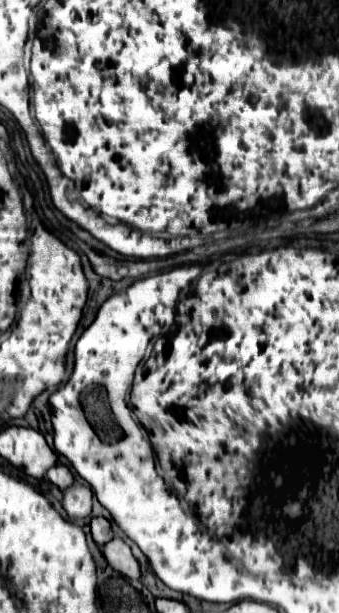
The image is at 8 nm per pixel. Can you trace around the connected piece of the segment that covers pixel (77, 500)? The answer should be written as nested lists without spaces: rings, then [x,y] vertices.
[[[75,484],[75,486],[67,488],[65,496],[63,496],[63,508],[69,514],[69,518],[73,518],[73,520],[87,518],[91,514],[91,508],[93,508],[91,488],[81,486],[81,484]]]

